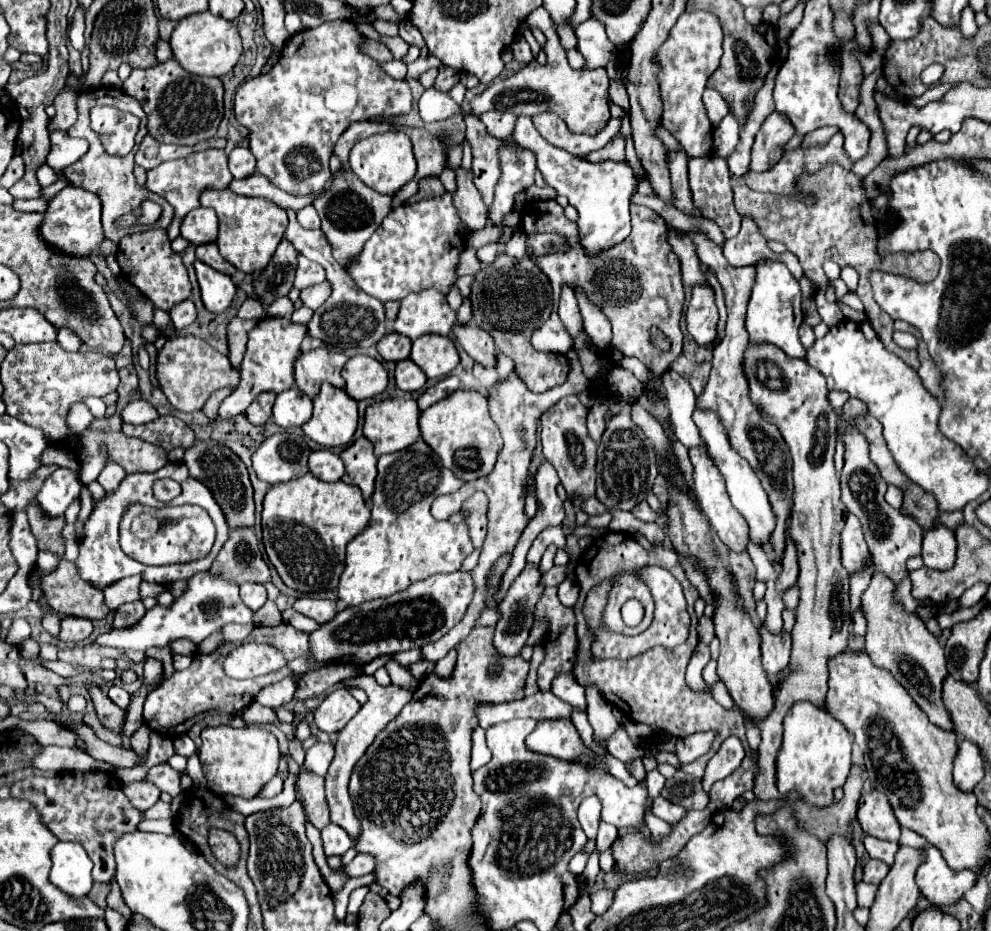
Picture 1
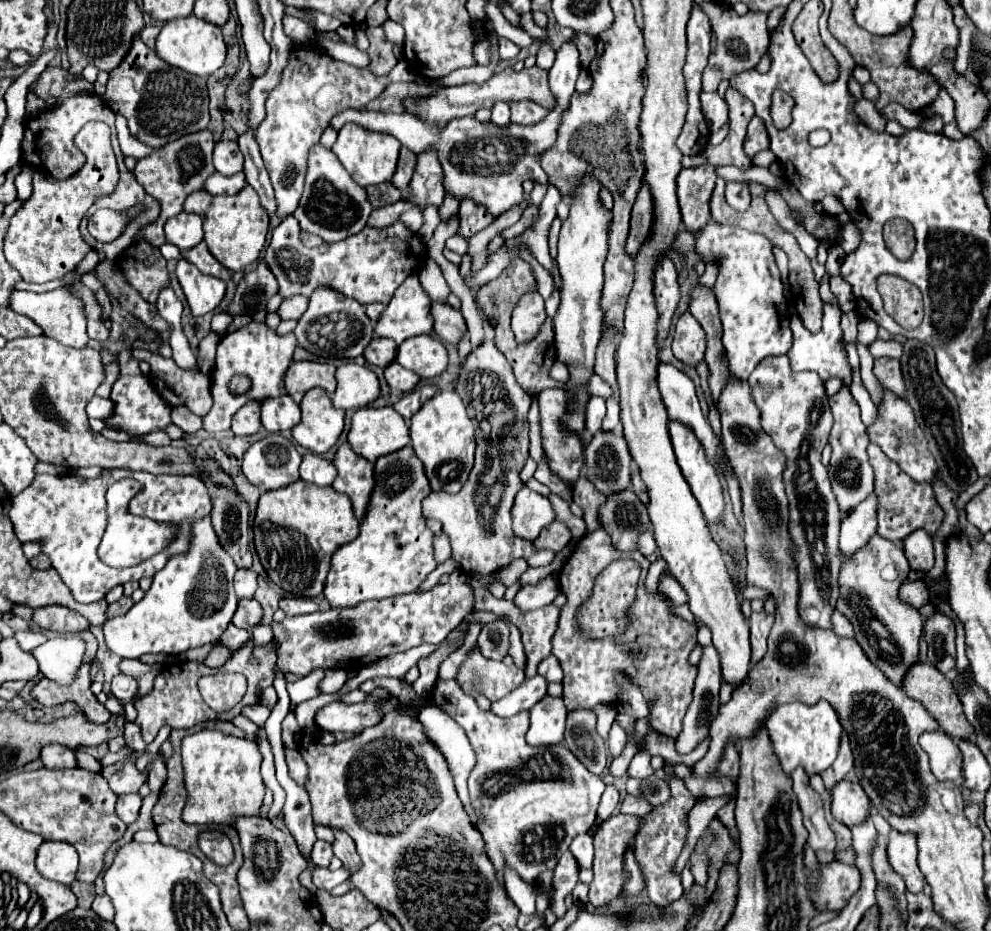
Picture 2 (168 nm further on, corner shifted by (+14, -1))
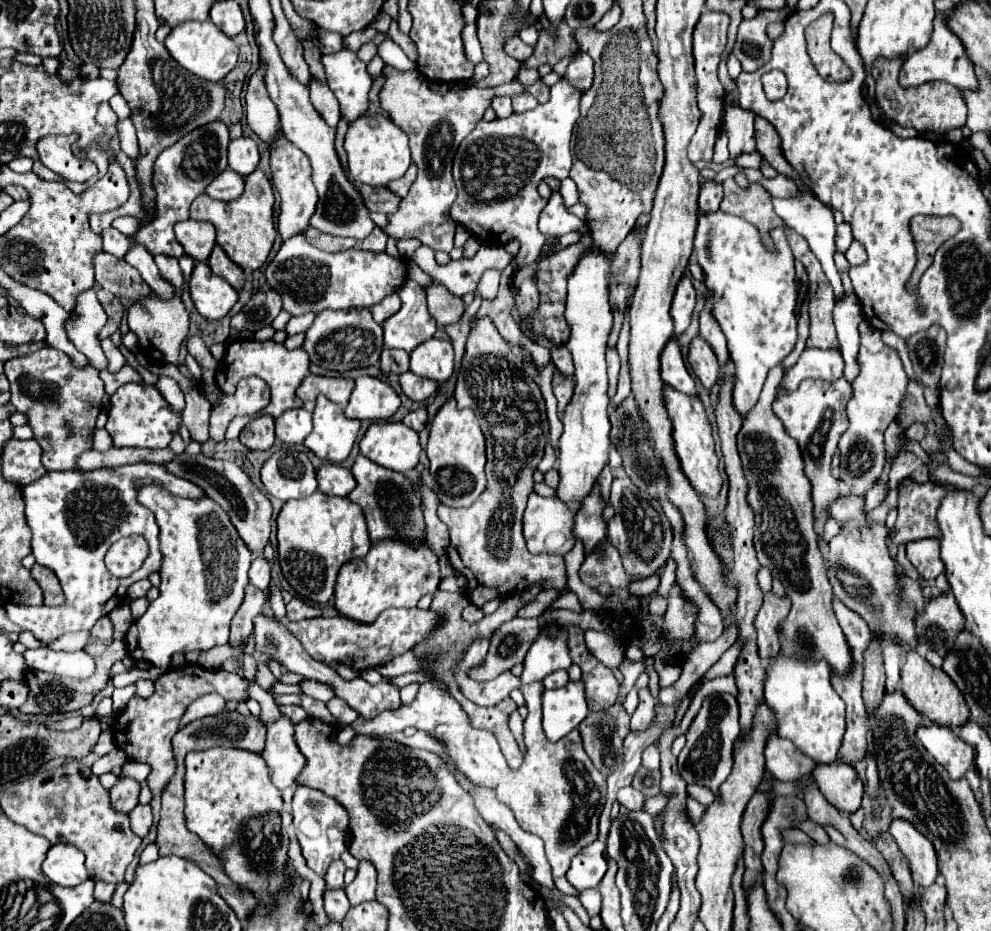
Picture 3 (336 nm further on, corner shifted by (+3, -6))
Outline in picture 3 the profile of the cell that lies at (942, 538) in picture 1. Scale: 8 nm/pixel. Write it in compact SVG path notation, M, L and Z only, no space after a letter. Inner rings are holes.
M923 538L921 542L909 542L907 558L925 580L935 580L943 572L937 538Z

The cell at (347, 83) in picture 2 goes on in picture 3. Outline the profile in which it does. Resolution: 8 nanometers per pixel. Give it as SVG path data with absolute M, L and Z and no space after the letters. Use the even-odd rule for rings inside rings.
M277 140L275 148L271 150L271 174L273 174L273 184L277 186L279 196L281 196L279 218L277 218L277 230L279 230L281 238L287 240L295 234L303 234L309 226L309 218L313 216L317 200L319 200L317 190L311 182L309 158L297 146L293 146L289 140Z

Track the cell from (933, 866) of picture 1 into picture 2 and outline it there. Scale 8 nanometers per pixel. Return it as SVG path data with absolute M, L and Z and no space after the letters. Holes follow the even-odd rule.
M892 829L888 843L888 861L892 869L898 875L902 875L910 893L922 893L926 887L926 879L918 869L918 861L916 861L918 847L914 837L916 837L914 833L898 833Z

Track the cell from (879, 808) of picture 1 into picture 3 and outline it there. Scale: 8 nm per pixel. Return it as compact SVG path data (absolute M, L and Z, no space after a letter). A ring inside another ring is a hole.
M829 762L829 764L815 764L813 768L813 780L819 786L819 790L823 792L823 796L837 806L843 812L855 812L861 806L863 800L863 782L859 780L857 772L853 766L845 766L845 762Z

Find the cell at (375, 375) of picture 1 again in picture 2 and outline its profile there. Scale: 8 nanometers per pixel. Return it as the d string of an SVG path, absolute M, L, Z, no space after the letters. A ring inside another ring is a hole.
M344 363L336 369L338 387L332 395L332 403L338 409L360 409L372 403L380 395L378 377L364 365Z

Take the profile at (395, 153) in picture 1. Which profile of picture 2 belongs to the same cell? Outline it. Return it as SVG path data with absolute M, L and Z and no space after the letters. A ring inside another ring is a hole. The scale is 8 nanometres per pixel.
M344 125L338 133L338 141L334 143L332 151L340 159L342 167L350 173L350 177L360 187L368 187L368 185L378 185L378 183L390 181L390 177L396 173L400 141L390 137L390 135L384 135L384 133L364 131L358 125Z

